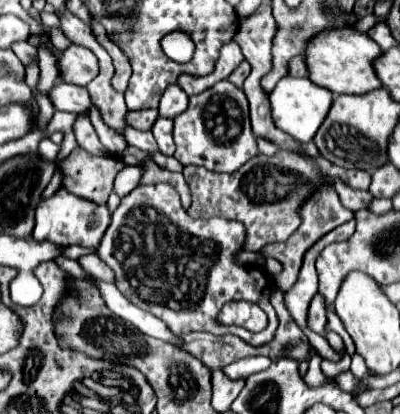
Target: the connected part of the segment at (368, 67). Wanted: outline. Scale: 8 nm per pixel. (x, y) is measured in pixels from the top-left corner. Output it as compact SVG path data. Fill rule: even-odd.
M352 27L326 31L316 35L306 51L306 61L310 69L310 81L320 87L332 89L334 95L364 95L374 89L380 89L382 83L374 71L374 59L382 55L382 49L366 33L358 33Z

